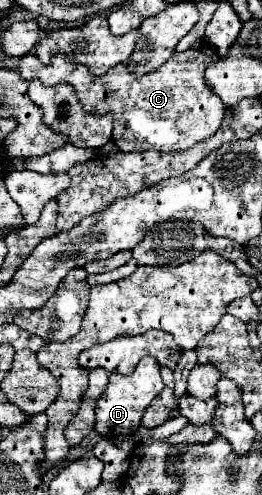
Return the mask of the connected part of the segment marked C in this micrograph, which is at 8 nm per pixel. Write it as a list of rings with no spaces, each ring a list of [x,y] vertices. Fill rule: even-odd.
[[[200,42],[186,52],[174,52],[160,68],[138,78],[124,62],[112,66],[104,76],[94,76],[86,66],[72,62],[64,52],[52,56],[50,64],[44,64],[36,54],[26,54],[20,58],[20,76],[38,78],[46,86],[68,82],[88,110],[96,114],[114,110],[112,138],[120,152],[180,152],[190,150],[220,128],[226,106],[204,82],[204,70],[216,58],[216,50],[208,46],[208,42]]]

